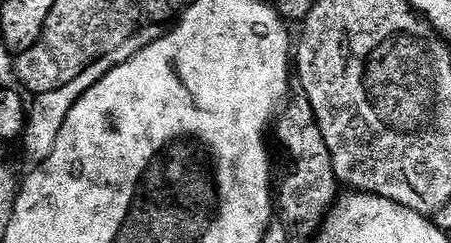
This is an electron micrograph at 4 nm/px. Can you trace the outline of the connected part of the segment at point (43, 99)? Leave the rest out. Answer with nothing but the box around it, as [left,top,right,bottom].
[22,22,167,165]

